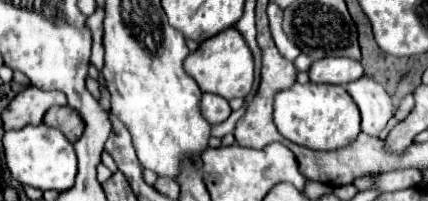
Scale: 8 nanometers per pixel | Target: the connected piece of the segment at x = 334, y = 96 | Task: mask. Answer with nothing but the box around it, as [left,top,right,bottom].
[274,82,360,150]

